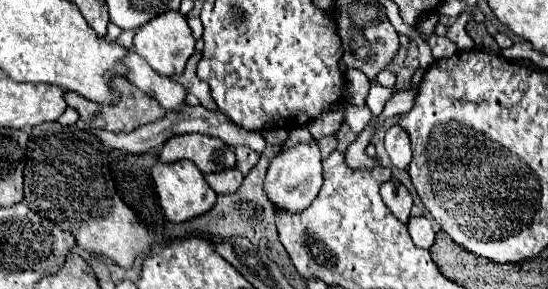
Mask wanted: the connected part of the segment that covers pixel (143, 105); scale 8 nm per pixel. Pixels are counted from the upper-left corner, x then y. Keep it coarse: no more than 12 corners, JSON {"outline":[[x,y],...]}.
{"outline":[[114,78],[116,104],[64,92],[86,128],[136,130],[164,108],[126,78]]}

